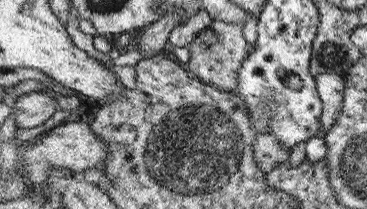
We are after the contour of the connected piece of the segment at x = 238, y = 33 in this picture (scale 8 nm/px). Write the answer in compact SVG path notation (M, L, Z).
M214 20L211 25L202 29L196 39L188 45L191 52L190 62L185 66L192 76L223 88L224 91L234 90L238 86L238 69L248 55L249 44L242 35L243 26L224 20Z

